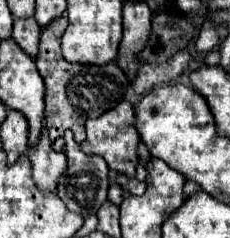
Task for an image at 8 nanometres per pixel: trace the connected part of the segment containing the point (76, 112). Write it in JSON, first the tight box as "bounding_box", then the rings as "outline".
{"bounding_box":[37,16,129,150],"outline":[[[59,16],[47,28],[41,30],[41,42],[39,42],[39,54],[37,54],[37,68],[39,74],[45,80],[45,116],[47,116],[47,132],[51,138],[51,146],[55,150],[63,150],[63,132],[69,128],[75,134],[77,142],[85,140],[85,120],[97,118],[103,112],[111,110],[115,104],[119,104],[129,88],[129,80],[125,72],[115,64],[71,64],[63,60],[61,56],[61,34],[67,28],[67,18]]]}

